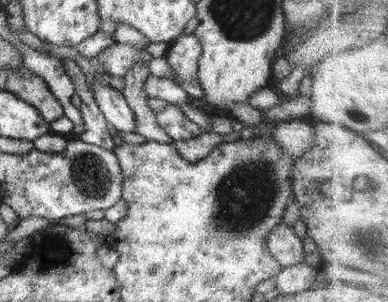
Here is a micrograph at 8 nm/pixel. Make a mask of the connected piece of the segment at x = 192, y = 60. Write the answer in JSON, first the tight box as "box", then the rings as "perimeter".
{"box":[166,33,205,99],"perimeter":[[[194,33],[177,37],[170,42],[166,58],[172,71],[172,80],[180,84],[194,99],[205,97],[198,77],[198,62],[202,48]]]}

